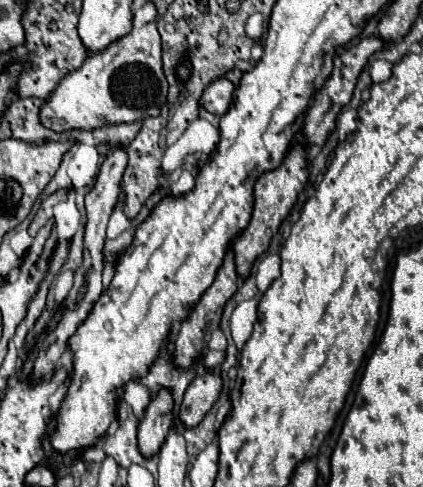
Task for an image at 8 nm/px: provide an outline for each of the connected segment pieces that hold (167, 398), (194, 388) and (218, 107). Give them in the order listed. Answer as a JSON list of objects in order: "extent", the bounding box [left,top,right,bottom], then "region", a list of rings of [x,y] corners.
[{"extent":[138,388,174,456],"region":[[[160,388],[158,394],[150,400],[146,414],[142,416],[138,426],[138,444],[144,456],[158,454],[172,426],[172,418],[174,418],[172,408],[174,408],[172,392],[168,388]]]},{"extent":[180,370,222,428],"region":[[[204,370],[204,374],[196,376],[186,394],[184,402],[180,406],[180,420],[184,426],[192,428],[202,422],[206,412],[212,408],[212,404],[218,400],[222,392],[222,378],[214,370]]]},{"extent":[200,78,236,116],"region":[[[226,78],[214,80],[214,82],[204,90],[200,104],[202,104],[208,112],[212,112],[212,114],[216,114],[216,116],[222,116],[222,114],[226,114],[226,110],[230,108],[234,88],[236,88],[236,86],[234,86],[230,80],[226,80]]]}]

